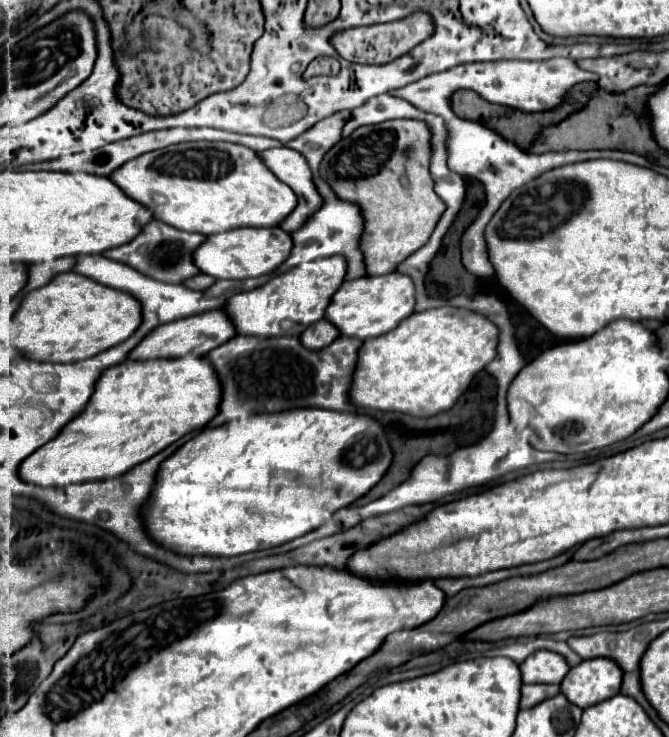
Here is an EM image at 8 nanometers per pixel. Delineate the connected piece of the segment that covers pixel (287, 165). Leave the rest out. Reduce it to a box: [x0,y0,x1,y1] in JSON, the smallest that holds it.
[259,147,323,233]

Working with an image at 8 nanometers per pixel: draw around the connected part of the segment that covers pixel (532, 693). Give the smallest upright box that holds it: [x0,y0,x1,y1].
[521,685,559,709]

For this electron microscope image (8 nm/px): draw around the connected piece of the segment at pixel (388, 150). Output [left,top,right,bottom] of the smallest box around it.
[321,119,445,275]

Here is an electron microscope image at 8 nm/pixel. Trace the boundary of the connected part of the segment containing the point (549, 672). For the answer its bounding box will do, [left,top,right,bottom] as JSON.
[521,651,569,683]

